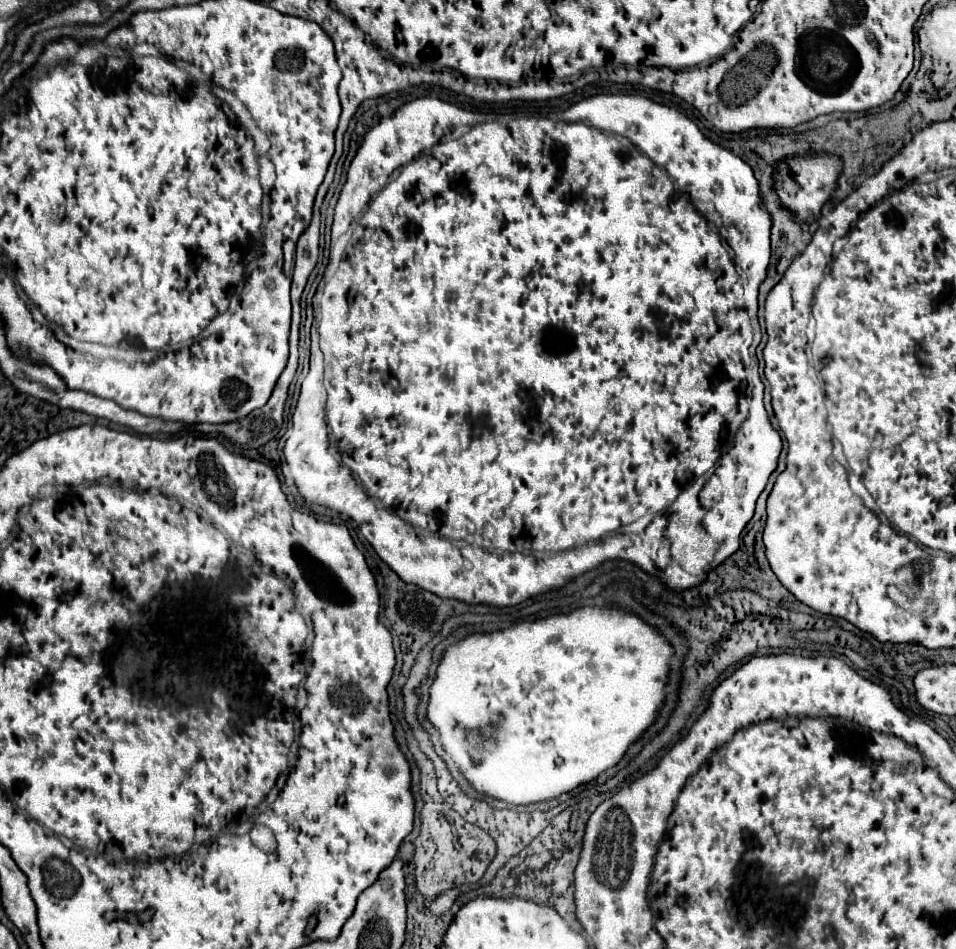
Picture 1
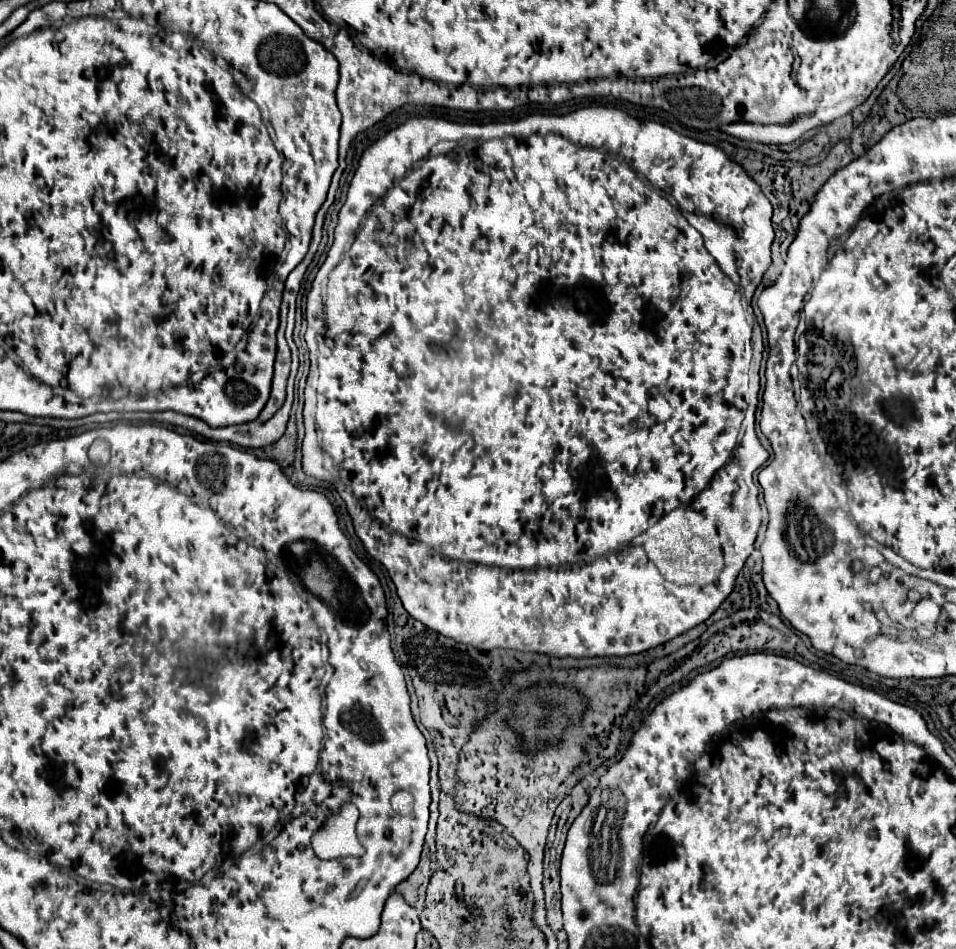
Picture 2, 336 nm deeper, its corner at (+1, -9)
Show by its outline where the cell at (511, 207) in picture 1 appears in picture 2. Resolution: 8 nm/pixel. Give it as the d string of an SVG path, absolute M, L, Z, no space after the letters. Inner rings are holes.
M591 106L591 108L581 108L581 110L575 110L575 112L571 112L571 113L569 113L569 114L565 114L565 115L546 115L546 114L534 114L534 115L529 115L529 116L527 116L527 117L525 117L525 118L523 118L523 119L520 119L520 120L517 120L517 121L511 121L511 122L506 122L506 123L501 123L501 122L491 122L491 123L487 123L487 124L473 124L473 123L471 123L471 124L469 124L469 123L455 123L455 122L451 122L451 121L448 121L448 120L437 120L437 118L411 118L411 120L407 120L407 122L405 122L405 124L401 124L401 126L399 126L399 128L395 128L395 130L391 130L391 132L387 132L387 134L385 134L385 136L383 136L383 138L379 138L379 140L377 140L377 142L375 142L375 144L371 144L371 146L369 146L369 148L367 148L367 150L365 150L365 152L363 152L363 156L361 156L361 160L359 160L359 168L357 168L357 170L355 170L355 176L353 176L353 180L351 180L351 186L349 186L349 192L347 192L347 200L345 200L345 204L343 204L343 208L341 208L341 210L339 210L339 222L337 222L337 226L335 226L335 230L334 230L334 241L333 241L333 244L332 244L332 246L331 246L331 248L330 248L330 250L329 250L329 252L328 252L328 254L327 254L327 258L326 258L326 260L325 260L325 262L324 262L324 263L323 263L323 265L322 265L322 266L321 266L321 268L319 268L319 271L318 271L318 272L317 272L317 275L316 275L316 276L315 276L315 279L314 279L314 280L313 280L313 288L311 288L311 289L310 289L310 291L309 291L309 292L308 292L308 294L307 294L307 303L306 303L306 312L305 312L305 317L306 317L306 321L307 321L307 330L306 330L306 332L305 332L305 335L304 335L304 339L305 339L305 341L306 341L306 343L307 343L307 346L308 346L308 349L309 349L309 360L319 360L319 386L317 386L317 380L307 380L307 386L305 386L305 410L303 410L303 416L305 416L305 440L303 440L303 470L305 470L305 474L307 474L307 476L313 476L313 478L316 478L316 479L318 479L318 480L327 480L327 482L329 482L329 481L331 481L331 482L333 482L333 483L334 483L334 484L335 484L335 485L338 485L338 484L339 484L339 481L342 481L342 478L343 478L343 486L339 486L339 494L341 494L341 498L343 498L343 500L345 500L345 504L347 504L347 510L349 510L349 514L351 514L351 518L353 518L353 526L355 526L355 532L357 532L357 536L359 536L359 538L361 538L361 542L363 542L363 546L365 546L365 550L367 550L367 552L369 552L369 554L371 554L371 556L373 556L373 558L375 558L375 560L379 560L379 562L381 562L381 564L383 564L383 566L385 566L385 568L387 568L387 572L389 572L389 576L391 576L391 580L393 580L393 584L395 584L395 586L397 586L397 594L399 594L399 598L401 598L401 602L403 602L403 608L405 608L405 610L407 610L407 612L409 612L409 614L411 614L411 616L413 616L413 618L415 618L415 620L419 620L419 622L421 622L421 624L425 624L425 626L427 626L427 628L431 628L431 630L435 630L435 632L439 632L439 634L443 634L443 636L447 636L447 638L451 638L451 640L457 640L457 642L463 642L463 644L469 644L469 646L473 646L473 648L477 648L477 650L495 650L495 648L503 648L503 650L519 650L519 652L537 652L537 654L547 654L547 656L557 656L557 658L565 658L565 656L571 656L571 658L597 658L597 656L599 656L599 658L621 658L621 656L629 656L629 654L637 654L637 652L643 652L643 650L649 650L649 648L655 648L655 646L659 646L659 644L665 644L665 642L669 642L669 640L673 640L673 638L675 638L675 636L679 636L679 634L683 634L683 632L687 632L687 630L691 630L691 628L695 628L695 626L699 626L699 624L701 624L701 622L705 622L705 620L707 620L707 618L709 618L709 616L711 616L711 614L713 614L713 612L715 612L715 610L717 610L717 608L719 608L719 606L721 606L721 604L723 604L723 600L725 600L725 598L727 598L727 596L729 596L729 594L731 594L731 592L733 592L733 586L735 586L735 580L737 580L737 576L739 576L739 572L741 572L741 568L743 568L743 564L745 564L745 560L747 560L747 558L749 558L749 554L751 554L751 550L753 550L753 542L755 542L755 536L757 536L757 530L759 530L759 526L761 526L761 506L759 506L759 500L757 500L757 486L755 486L755 482L753 482L753 472L755 472L755 470L757 470L757 468L759 468L759 466L761 466L761 464L763 464L763 462L765 462L765 460L767 460L767 458L769 458L769 454L767 454L767 450L763 450L763 446L761 446L761 444L759 444L759 440L757 440L757 435L756 435L756 432L755 432L755 412L756 412L756 409L757 409L757 403L758 403L758 402L757 402L757 391L758 391L758 388L759 388L759 385L760 385L760 377L759 377L759 369L760 369L760 360L762 360L762 352L763 352L763 350L764 350L764 345L763 345L763 339L762 339L762 333L761 333L761 328L760 328L760 326L759 326L759 324L758 324L758 323L757 323L757 322L756 322L756 319L755 319L755 315L754 315L754 313L753 313L753 309L752 309L752 307L751 307L751 300L752 300L752 297L753 297L753 295L754 295L754 292L755 292L755 288L757 288L757 286L759 286L759 282L761 282L761 278L763 278L763 274L765 274L765 270L767 270L767 268L769 268L769 266L771 266L771 242L773 242L773 228L771 228L771 216L773 216L773 206L771 206L771 202L769 202L769 198L767 198L767 196L765 196L765 194L763 194L763 190L761 190L761 186L759 186L759 184L757 184L757 182L755 182L755 180L753 180L753 178L751 178L751 176L749 176L749 174L747 174L747 172L745 172L745 168L743 168L743 166L739 166L739 164L737 164L737 162L735 162L735 160L731 160L731 158L729 158L729 156L727 156L727 154L725 154L725 152L723 152L723 150L721 150L721 148L717 148L717 146L713 146L713 144L705 144L705 142L699 142L699 140L693 140L693 138L687 138L687 136L681 136L681 134L677 134L677 132L675 132L675 130L671 130L671 128L667 128L667 126L663 126L663 124L661 124L661 123L659 123L659 122L656 122L656 121L652 121L652 120L639 120L639 119L636 119L636 118L631 118L631 116L629 116L629 114L625 114L625 112L621 112L621 110L617 110L617 108L605 108L605 106ZM563 136L567 136L567 138L563 138ZM469 139L475 139L475 142L469 142ZM449 141L450 141L450 144L451 144L451 145L450 145L450 146L452 146L452 148L451 148L451 152L447 152L447 154L437 154L437 153L436 153L436 152L438 152L438 151L439 151L439 150L438 150L438 149L439 149L439 148L441 148L441 146L443 146L443 145L447 145L447 143L448 143L448 142L449 142ZM451 142L452 142L452 143L451 143ZM577 144L579 144L579 146L577 146ZM437 145L439 145L439 148L437 148L437 147L438 147L438 146L437 146ZM456 147L460 147L460 148L456 148ZM454 148L455 148L455 150L452 150L452 149L454 149ZM433 154L437 154L437 156L431 156L431 155L433 155ZM633 168L635 168L635 170L633 170ZM667 196L671 196L671 198L673 198L673 200L675 200L675 204L679 204L679 208L681 208L681 210L679 210L679 208L677 208L677 206L675 206L675 204L673 204L673 202L671 202L671 200L669 200L669 198L667 198ZM419 202L423 202L423 204L419 204ZM705 214L707 214L707 216L705 216ZM711 216L713 216L713 218L711 218ZM683 217L684 217L684 218L683 218ZM685 218L687 218L687 220L685 220ZM717 218L719 218L719 220L717 220ZM723 220L729 220L729 222L731 222L731 224L733 224L733 226L735 226L735 228L733 228L733 226L731 226L731 224L727 224L727 222L723 222ZM691 226L693 226L693 228L691 228ZM697 230L699 230L699 232L701 232L701 234L699 234L699 232L697 232ZM739 232L741 232L741 236L739 236ZM701 236L703 236L703 238L701 238ZM375 238L377 238L377 240L375 240ZM737 238L739 238L739 240L737 240ZM703 240L705 240L705 246L707 246L707 248L705 248L705 246L703 246ZM735 240L737 240L737 254L735 254ZM343 250L345 250L345 252L343 252ZM707 250L709 250L709 252L707 252ZM339 260L341 260L341 262L339 262ZM715 260L717 260L717 262L719 262L719 264L717 264L717 262L715 262ZM327 264L337 264L337 266L327 266ZM719 266L720 266L720 268L719 268ZM721 270L722 270L722 271L723 271L723 272L724 272L724 273L725 273L725 274L723 274L723 272L721 272ZM725 275L726 275L726 276L725 276ZM737 285L738 285L738 286L737 286ZM327 288L329 288L329 290L327 290ZM325 298L327 298L327 300L325 300ZM749 362L751 362L751 364L750 364L750 366L749 366ZM747 370L749 370L749 372L748 372L748 373L749 373L749 376L747 376ZM749 377L750 377L750 381L751 381L751 383L756 383L756 391L754 391L754 392L753 392L753 393L752 393L752 398L749 398L749 399L747 399L747 398L746 398L746 402L745 402L745 398L743 398L743 396L745 396L745 392L747 392L747 386L749 386ZM316 388L317 388L317 391L316 391ZM747 404L748 404L748 408L747 408ZM745 408L747 408L747 409L746 409L746 411L745 411ZM743 414L745 414L745 418L744 418L744 420L743 420ZM316 422L317 422L317 425L316 425ZM741 422L743 422L743 423L742 423L742 425L743 425L743 436L741 436L741 442L739 442L739 443L738 443L738 444L737 444L737 434L739 434L739 426L741 426ZM465 432L467 432L467 434L469 434L469 436L471 436L471 438L465 438ZM735 444L737 444L737 446L735 446ZM377 446L397 446L397 455L396 455L396 454L394 454L394 453L393 453L393 450L390 450L390 452L389 452L389 450L375 450L375 448L377 448ZM733 448L735 448L735 450L733 450ZM731 452L733 452L733 456L731 456ZM729 456L731 456L731 462L729 462L729 464L727 464L727 460L729 460ZM721 466L723 466L723 468L721 468ZM719 468L721 468L721 470L719 470ZM717 470L719 470L719 472L717 472ZM715 472L717 472L717 476L715 476L715 482L717 482L717 484L709 484L709 480L711 480L711 478L713 478L713 474L715 474ZM707 484L709 484L709 486L707 486ZM345 485L347 485L347 486L345 486ZM349 486L351 486L351 488L349 488ZM705 486L707 486L707 488L705 488ZM703 488L705 488L705 490L703 490ZM351 490L353 490L353 494L355 494L355 496L357 496L357 498L359 498L359 500L361 500L361 502L363 502L363 506L361 506L361 502L359 502L359 500L357 500L357 498L355 498L355 496L353 496L353 494L351 494ZM701 490L703 490L703 492L701 492ZM699 492L701 492L701 493L700 493L700 494L699 494ZM697 494L699 494L699 495L697 495ZM695 496L696 496L696 497L695 497ZM691 500L692 500L692 501L691 501ZM687 502L690 502L690 503L689 503L689 504L687 504ZM681 504L685 504L685 506L681 506ZM437 506L439 506L439 510L417 510L417 508L437 508ZM489 506L491 506L491 508L489 508ZM677 506L679 506L679 508L677 508ZM673 508L675 508L675 510L673 510ZM693 508L695 508L695 510L697 510L697 512L695 512L695 510L693 510ZM671 510L673 510L673 512L671 512ZM667 512L671 512L671 514L667 514ZM663 514L665 514L665 515L664 515L664 516L663 516ZM703 514L705 514L705 516L707 516L707 518L711 518L711 520L713 520L713 522L715 522L715 524L713 524L713 522L711 522L711 520L707 520L707 518L705 518L705 516L703 516ZM387 516L389 516L389 518L391 518L391 520L389 520L389 522L385 522L385 518L387 518ZM661 516L663 516L663 518L661 518ZM659 518L661 518L661 520L659 520ZM657 520L659 520L659 522L657 522ZM655 522L657 522L657 524L655 524ZM653 524L655 524L655 526L653 526ZM649 526L651 526L651 527L649 527ZM715 526L717 526L717 530L715 530ZM647 528L649 528L649 530L647 530ZM645 530L646 530L646 531L645 531ZM617 532L619 532L619 534L617 534ZM641 532L643 532L643 534L641 534ZM637 534L640 534L640 535L638 535L638 536L637 536ZM635 536L637 536L637 538L635 538ZM417 538L419 538L419 540L417 540ZM543 538L549 538L549 540L543 540ZM633 538L634 538L634 539L633 539ZM539 540L543 540L543 542L539 542ZM632 540L633 540L633 541L632 541ZM425 542L427 542L427 544L425 544ZM627 545L629 545L629 546L627 546ZM624 546L627 546L627 547L625 547L625 548L623 548L623 547L624 547ZM641 546L643 546L643 548L645 548L645 550L643 550L643 548L641 548ZM721 548L723 548L723 552L721 552ZM435 550L437 550L437 552L435 552ZM617 551L619 551L619 552L617 552ZM645 552L647 552L647 556L649 556L649 558L647 558L647 556L645 556ZM611 553L613 553L613 554L611 554ZM607 555L609 555L609 556L607 556ZM602 557L603 557L603 558L602 558ZM723 558L725 558L725 566L723 566ZM582 561L583 561L583 562L582 562ZM594 561L595 561L595 562L594 562ZM465 562L467 562L467 564L465 564ZM475 562L479 562L479 564L475 564ZM577 562L579 562L579 564L575 564L575 565L574 565L574 566L571 566L571 565L569 565L569 566L566 566L566 565L563 565L563 566L561 566L561 564L574 564L574 563L577 563ZM584 562L587 562L587 563L584 563ZM653 564L655 564L655 566L657 566L657 568L653 568ZM499 566L501 566L501 568L499 568ZM553 566L560 566L560 567L563 567L563 568L559 568L559 567L557 567L557 568L556 568L556 567L553 567ZM507 568L513 568L513 570L507 570ZM515 568L521 568L521 570L515 570ZM527 568L534 568L534 569L530 569L530 570L527 570ZM721 568L723 568L723 570L721 570ZM659 572L661 572L661 574L663 574L663 576L665 576L665 578L663 578L663 576L661 576L661 574L659 574ZM719 572L721 572L721 574L719 574ZM717 576L719 576L719 578L717 578ZM667 580L671 580L671 582L667 582ZM713 580L717 580L717 582L715 582L715 584L713 584ZM673 582L677 582L677 584L673 584ZM679 584L697 584L697 586L679 586ZM705 584L711 584L711 586L705 586ZM635 638L639 638L639 644L635 644ZM641 640L643 640L643 642L641 642Z

